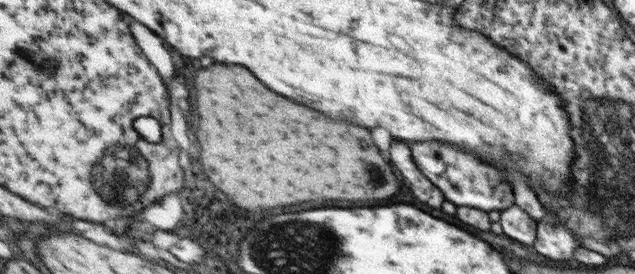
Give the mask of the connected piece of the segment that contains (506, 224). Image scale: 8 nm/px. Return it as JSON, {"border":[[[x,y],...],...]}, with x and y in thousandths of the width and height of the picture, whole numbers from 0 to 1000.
{"border":[[[809,745],[787,770],[786,803],[787,832],[794,858],[822,894],[835,905],[841,872],[844,872],[844,818],[841,803],[835,803],[827,774],[822,774],[816,752]]]}

